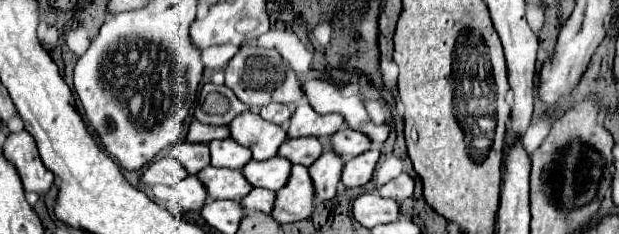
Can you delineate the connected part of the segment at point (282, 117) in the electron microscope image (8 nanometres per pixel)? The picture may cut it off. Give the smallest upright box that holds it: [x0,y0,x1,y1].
[261,102,291,126]

